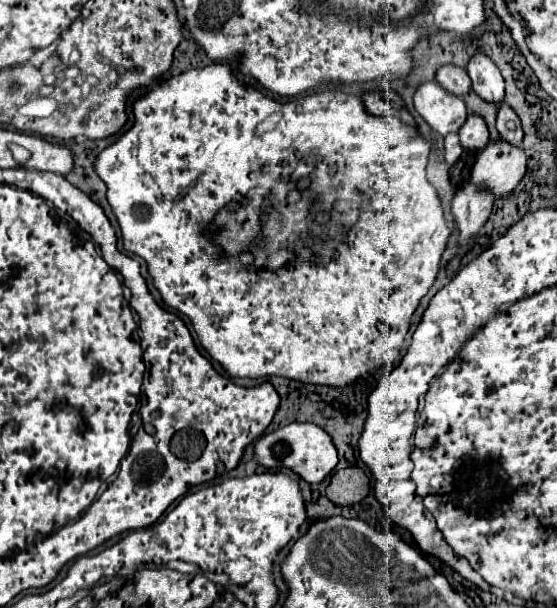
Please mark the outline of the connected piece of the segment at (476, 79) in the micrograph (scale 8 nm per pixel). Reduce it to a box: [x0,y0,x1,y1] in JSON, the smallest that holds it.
[467,52,505,104]

